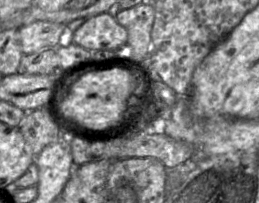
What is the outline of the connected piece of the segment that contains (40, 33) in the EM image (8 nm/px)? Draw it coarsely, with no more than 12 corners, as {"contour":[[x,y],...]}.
{"contour":[[35,21],[19,28],[23,54],[56,48],[65,25]]}

